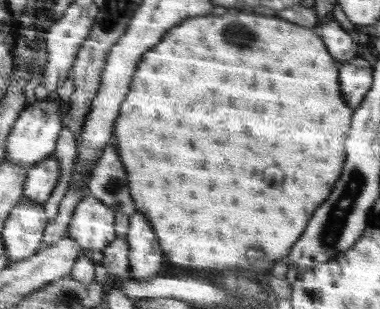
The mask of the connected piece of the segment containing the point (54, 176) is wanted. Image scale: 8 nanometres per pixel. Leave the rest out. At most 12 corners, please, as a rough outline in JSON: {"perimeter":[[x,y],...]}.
{"perimeter":[[52,154],[29,168],[23,198],[45,204],[61,175]]}

